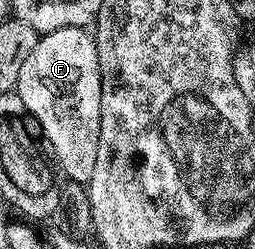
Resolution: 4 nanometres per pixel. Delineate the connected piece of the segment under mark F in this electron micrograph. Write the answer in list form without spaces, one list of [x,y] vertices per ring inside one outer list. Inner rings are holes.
[[[82,27],[41,34],[18,63],[16,91],[52,157],[54,152],[57,168],[62,168],[71,181],[89,182],[94,166],[92,126],[98,116],[99,91],[98,56],[93,36]]]

